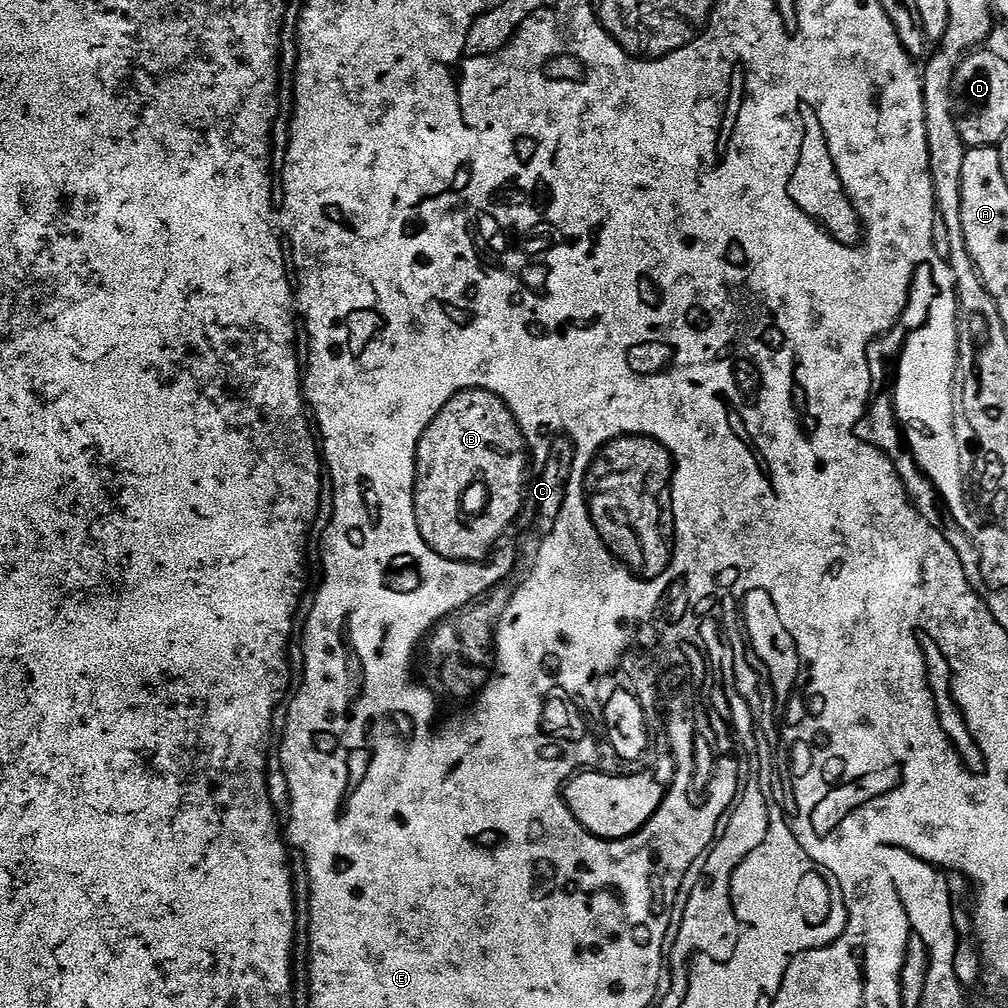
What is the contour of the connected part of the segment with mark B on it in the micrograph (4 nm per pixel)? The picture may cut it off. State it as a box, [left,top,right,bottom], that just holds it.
[412,392,524,556]

